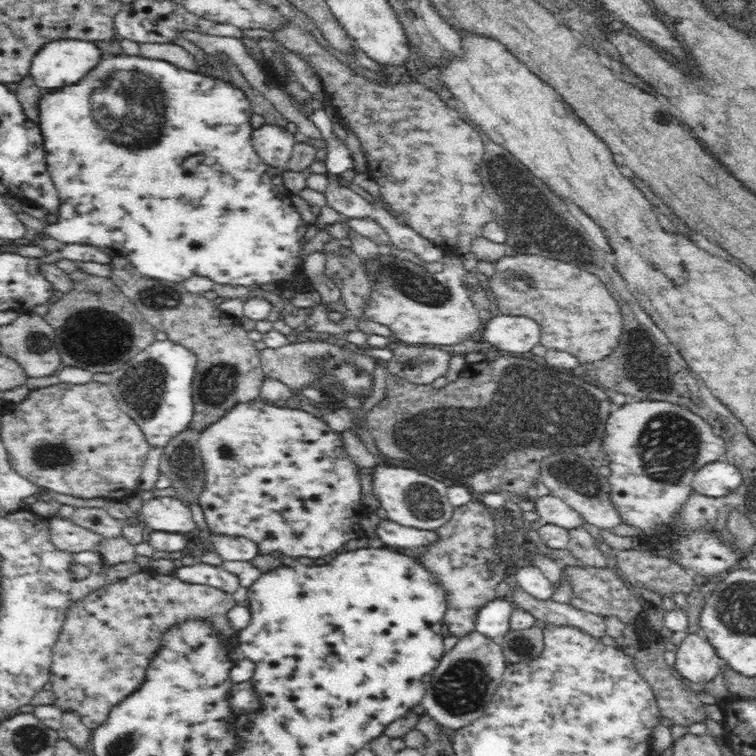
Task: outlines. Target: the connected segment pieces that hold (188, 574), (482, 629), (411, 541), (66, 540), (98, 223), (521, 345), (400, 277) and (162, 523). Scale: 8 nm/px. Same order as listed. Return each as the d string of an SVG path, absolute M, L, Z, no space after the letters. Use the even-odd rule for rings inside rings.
M194 564L194 566L182 566L172 572L182 582L194 584L194 586L214 586L218 590L224 590L228 594L234 594L240 588L238 576L226 572L222 566L210 566L210 564Z
M496 598L494 602L488 602L484 608L478 610L476 616L476 632L484 638L496 640L498 636L504 636L510 630L510 614L514 612L514 604Z
M382 518L376 524L376 538L380 538L386 546L418 548L418 550L438 542L438 534L436 532L418 530L418 528L412 528L412 526L402 526L402 524L386 520L386 518Z
M48 518L48 534L50 542L62 550L62 552L86 552L94 550L98 542L102 542L102 536L98 536L92 530L86 530L72 520L62 520L62 518Z
M106 54L104 62L74 86L44 90L38 112L38 126L46 138L48 174L64 200L58 210L58 224L44 228L46 236L62 244L110 246L118 256L126 254L138 272L152 282L182 282L192 274L202 274L216 284L242 284L252 288L252 284L280 280L292 284L296 278L294 260L302 242L300 238L306 232L300 228L306 226L298 212L294 214L292 210L292 194L284 184L282 168L262 162L256 154L252 144L254 128L250 124L254 108L244 90L220 78L204 76L202 72L182 70L164 60ZM92 118L108 132L114 144L92 124ZM164 126L168 126L166 136L162 136ZM130 136L132 144L142 144L144 136L148 136L148 146L130 146ZM122 140L128 140L128 146L124 146Z
M486 314L482 340L490 342L502 352L526 352L540 344L540 326L536 320L516 314Z
M380 252L376 258L358 260L362 262L364 274L368 276L372 288L366 306L362 308L362 316L376 324L386 326L394 338L408 346L442 346L442 344L458 344L474 334L480 326L480 310L474 308L474 300L470 298L464 280L468 272L460 266L458 256L444 256L444 272L436 272L434 276L404 258L396 258L390 252Z
M152 498L144 502L140 516L150 530L160 530L166 534L186 534L196 530L190 506L176 498Z

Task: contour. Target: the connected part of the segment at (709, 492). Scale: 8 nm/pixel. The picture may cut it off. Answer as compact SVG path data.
M712 462L702 466L694 476L694 492L710 498L722 498L738 490L742 476L738 468L726 462Z

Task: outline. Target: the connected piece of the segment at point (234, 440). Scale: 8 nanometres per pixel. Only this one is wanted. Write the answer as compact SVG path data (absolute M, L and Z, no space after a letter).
M254 400L232 406L220 422L208 426L198 438L204 470L206 490L200 496L208 528L216 536L248 538L258 544L260 554L282 552L292 558L308 556L320 558L348 544L352 538L364 538L366 532L358 522L368 516L368 508L358 500L362 496L358 482L358 468L348 460L340 446L340 436L334 434L322 420L304 410L278 408L276 404Z

